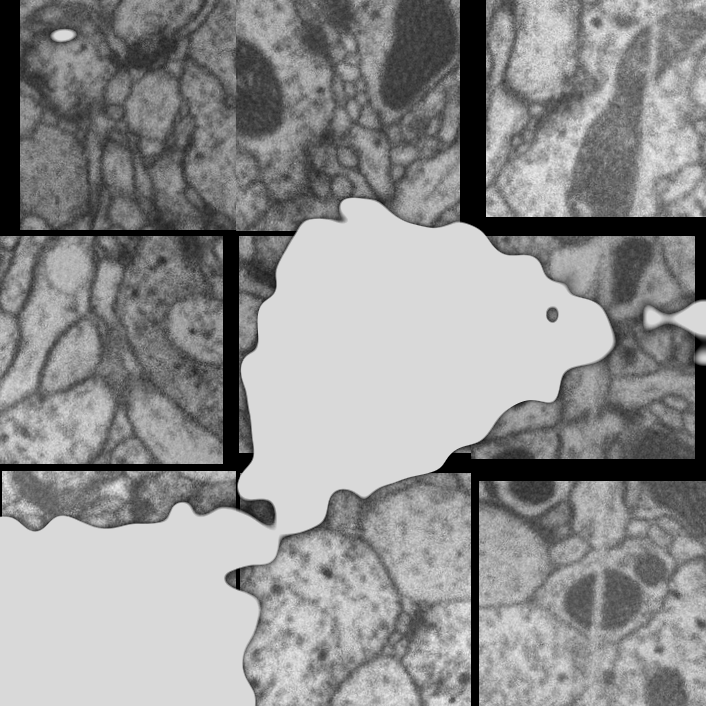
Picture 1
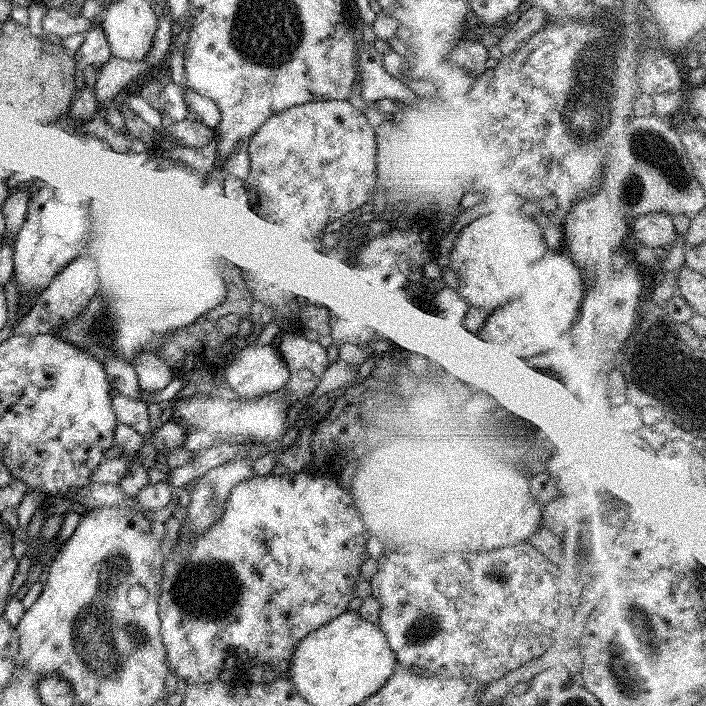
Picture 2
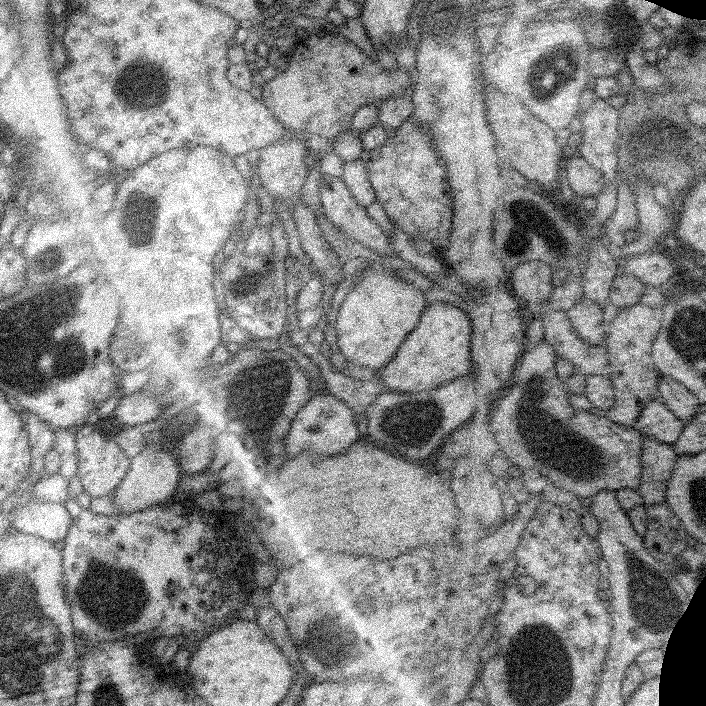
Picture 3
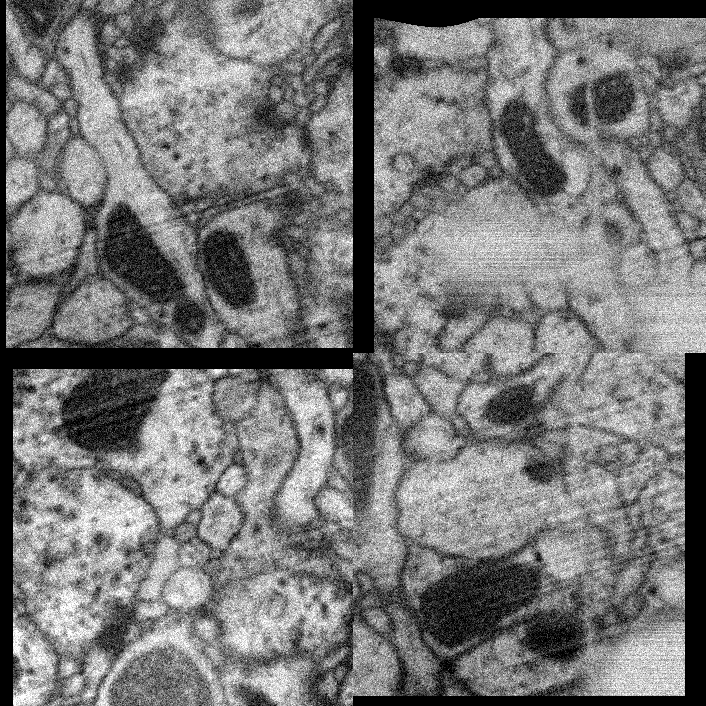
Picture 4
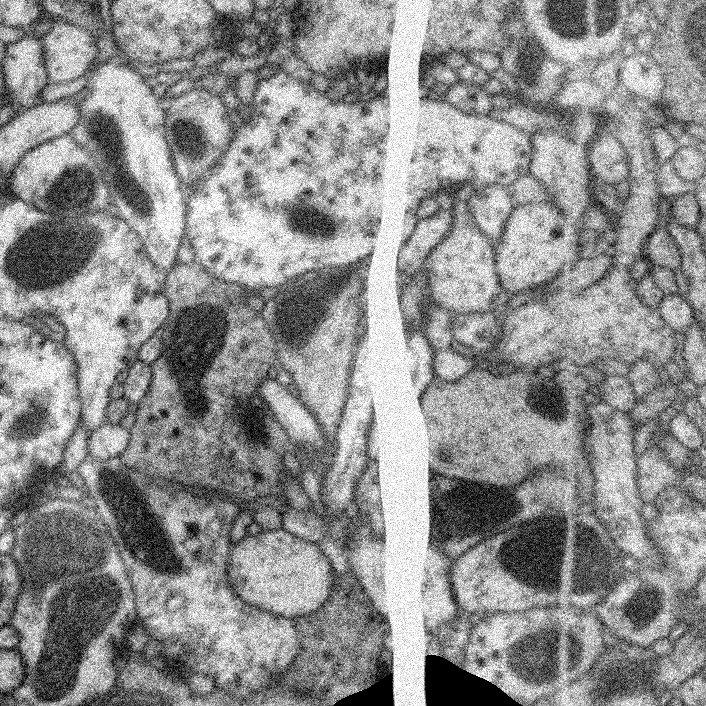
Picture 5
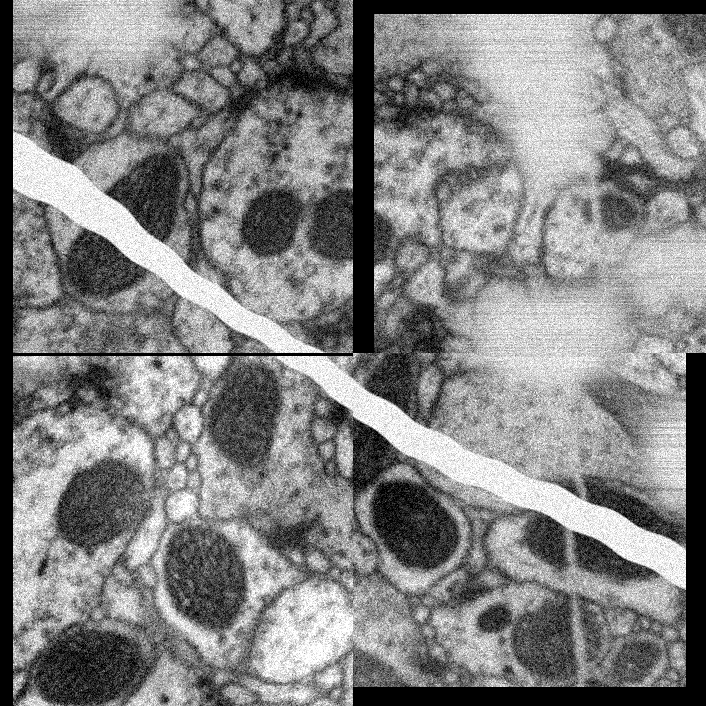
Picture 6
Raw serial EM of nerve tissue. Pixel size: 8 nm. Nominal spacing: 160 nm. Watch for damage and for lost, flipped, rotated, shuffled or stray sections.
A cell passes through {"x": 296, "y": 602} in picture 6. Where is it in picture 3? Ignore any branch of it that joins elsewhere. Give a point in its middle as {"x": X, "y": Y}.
{"x": 237, "y": 670}

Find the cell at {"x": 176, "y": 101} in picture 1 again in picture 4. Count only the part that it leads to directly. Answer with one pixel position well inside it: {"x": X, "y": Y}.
{"x": 80, "y": 169}

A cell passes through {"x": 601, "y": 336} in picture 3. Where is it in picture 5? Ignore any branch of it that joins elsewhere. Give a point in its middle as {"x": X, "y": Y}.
{"x": 662, "y": 250}

